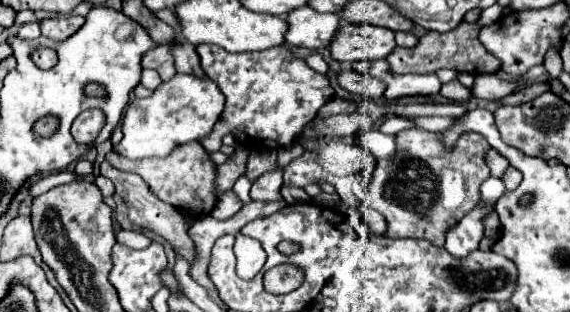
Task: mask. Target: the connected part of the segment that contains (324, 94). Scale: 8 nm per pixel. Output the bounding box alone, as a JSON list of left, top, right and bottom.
[196,44,334,152]

